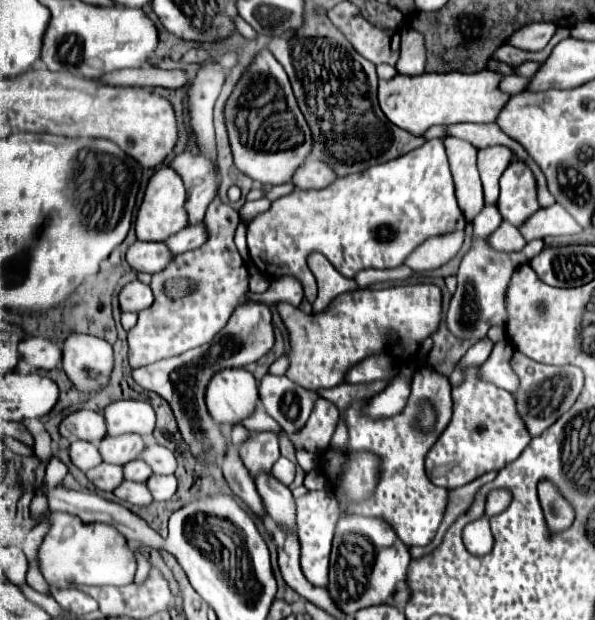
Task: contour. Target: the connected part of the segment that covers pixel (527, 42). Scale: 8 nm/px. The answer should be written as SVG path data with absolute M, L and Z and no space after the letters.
M533 23L533 25L521 27L507 43L525 51L539 51L549 43L549 39L555 33L557 33L555 23Z

